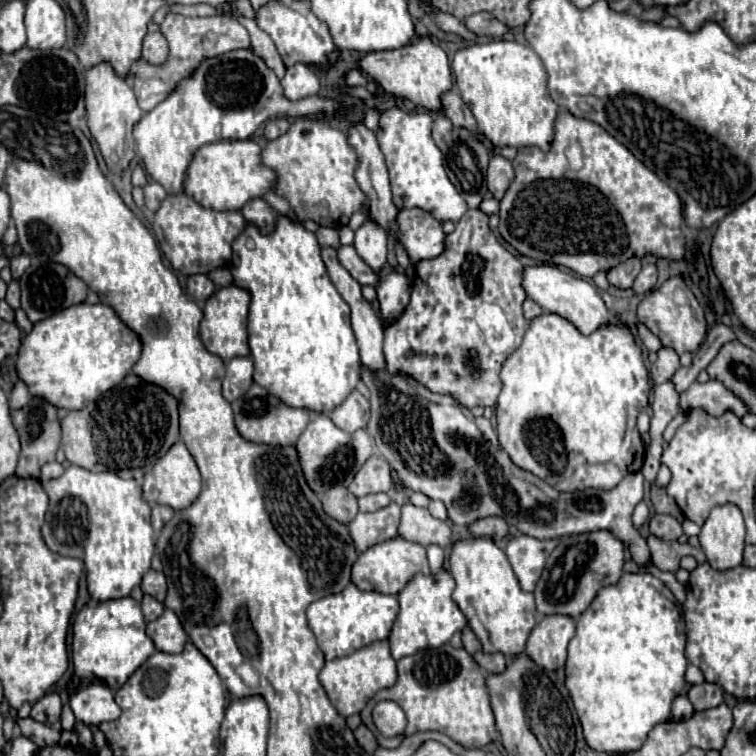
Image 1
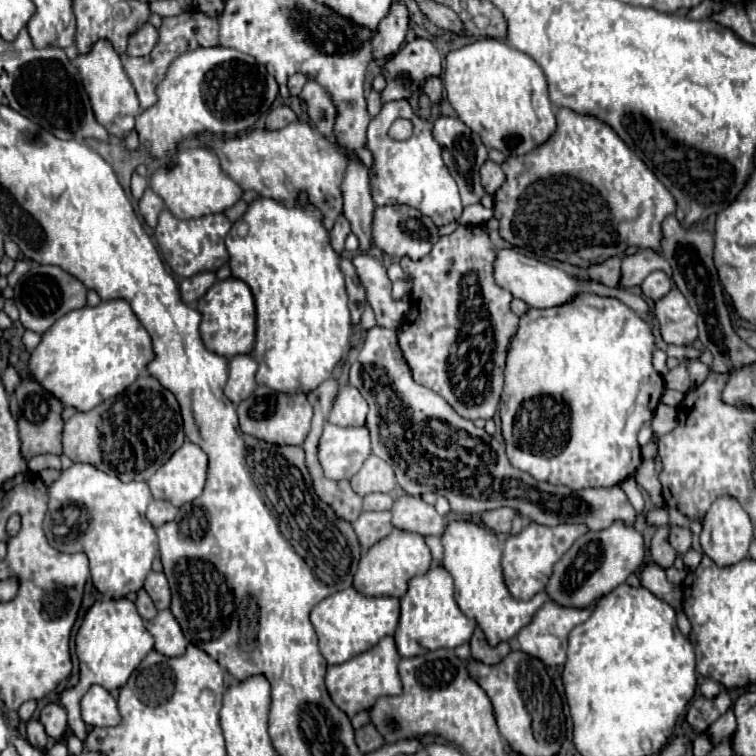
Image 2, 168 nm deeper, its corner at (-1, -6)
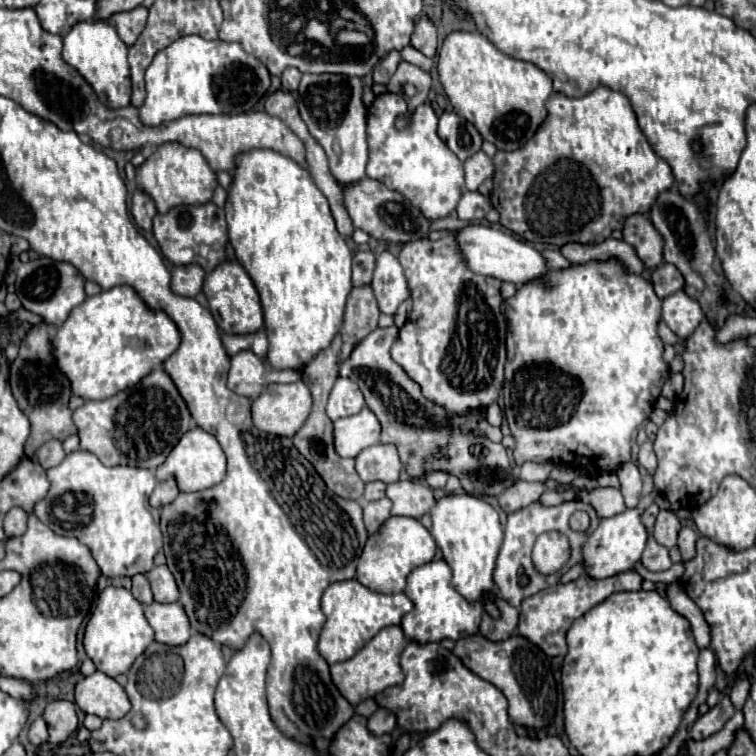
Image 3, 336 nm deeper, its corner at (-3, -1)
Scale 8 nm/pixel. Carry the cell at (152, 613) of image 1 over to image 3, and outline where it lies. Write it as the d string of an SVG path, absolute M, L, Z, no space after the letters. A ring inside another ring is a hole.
M134 574L132 576L132 594L142 604L152 602L152 590L150 590L150 582L148 582L146 574Z

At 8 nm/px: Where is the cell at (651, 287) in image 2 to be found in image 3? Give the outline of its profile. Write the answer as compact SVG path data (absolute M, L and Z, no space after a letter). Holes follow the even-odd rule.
M664 262L652 272L652 284L656 294L660 298L666 298L684 288L684 276L680 274L680 270L676 270L674 264Z

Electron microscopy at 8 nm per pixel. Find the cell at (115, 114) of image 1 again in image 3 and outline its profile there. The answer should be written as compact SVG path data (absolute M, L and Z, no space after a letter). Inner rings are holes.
M82 20L76 22L70 32L62 38L62 58L86 78L86 82L96 90L98 98L110 108L120 108L130 104L130 66L128 66L128 46L120 42L116 28L106 20Z

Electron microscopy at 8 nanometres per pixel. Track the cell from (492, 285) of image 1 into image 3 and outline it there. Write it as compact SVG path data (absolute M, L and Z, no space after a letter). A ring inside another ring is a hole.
M446 232L436 242L428 238L406 242L398 258L410 284L412 312L408 324L400 330L398 340L390 348L392 360L404 368L430 402L446 408L448 412L464 414L466 410L490 406L498 400L506 362L506 322L500 312L500 280L472 274L462 260L452 232Z

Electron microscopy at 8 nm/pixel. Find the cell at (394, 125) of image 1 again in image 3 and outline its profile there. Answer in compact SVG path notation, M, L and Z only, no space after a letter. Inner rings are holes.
M392 92L380 94L368 108L368 148L370 160L366 166L366 176L380 180L390 190L400 192L412 202L428 220L448 216L464 190L464 168L462 162L448 150L448 146L436 134L438 116L430 104L420 104L412 112L412 120L406 128L398 130L394 126L398 116L408 114L408 104L404 98Z

